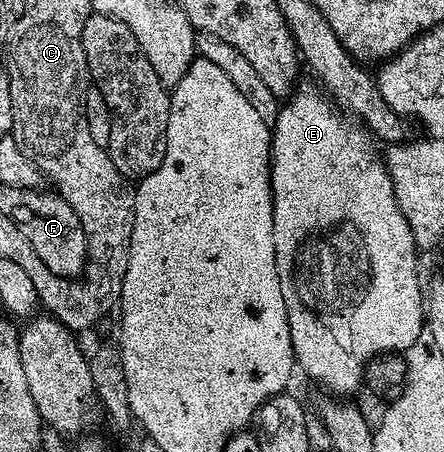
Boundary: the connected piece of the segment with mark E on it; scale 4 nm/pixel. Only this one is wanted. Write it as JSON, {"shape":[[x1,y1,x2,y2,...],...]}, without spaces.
{"shape":[[308,89,305,93,293,92,279,106,276,120,271,126,272,155,270,172,272,175,272,218,276,247,276,266,282,287,282,299,286,303,286,313,290,323,292,356,295,364,312,381,325,385,332,393,352,393,364,385,364,368,381,355,400,355,421,340,420,332,426,329,426,293,420,289,420,261,416,240,410,231,410,223,398,207,390,175,386,171,381,154,376,153,377,142,363,124,349,119,323,92]]}

